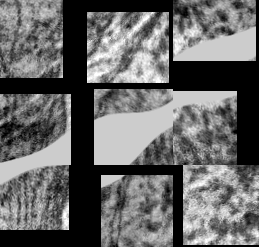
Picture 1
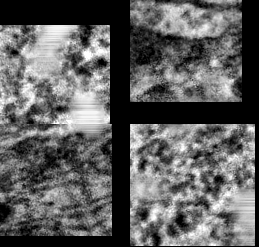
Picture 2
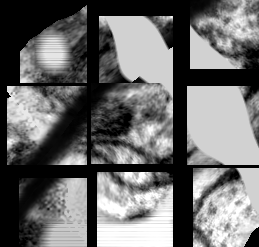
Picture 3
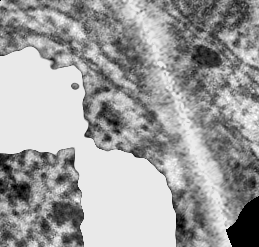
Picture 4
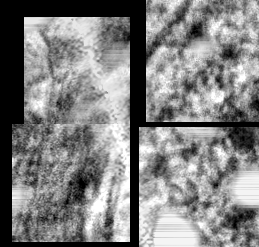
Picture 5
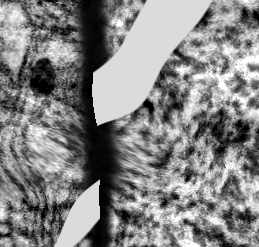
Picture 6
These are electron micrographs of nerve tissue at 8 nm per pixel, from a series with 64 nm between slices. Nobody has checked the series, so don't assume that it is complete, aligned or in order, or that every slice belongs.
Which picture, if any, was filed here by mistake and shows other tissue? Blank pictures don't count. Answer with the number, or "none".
3

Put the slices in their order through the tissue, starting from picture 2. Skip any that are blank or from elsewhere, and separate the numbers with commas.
2, 6, 4, 5, 1

